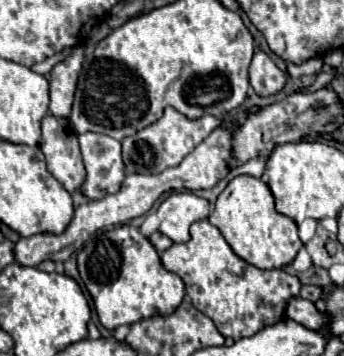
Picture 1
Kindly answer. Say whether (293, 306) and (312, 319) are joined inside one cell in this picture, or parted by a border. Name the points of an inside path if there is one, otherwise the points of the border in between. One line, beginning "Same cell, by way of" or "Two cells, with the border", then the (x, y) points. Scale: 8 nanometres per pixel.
Same cell, by way of (305, 307)

